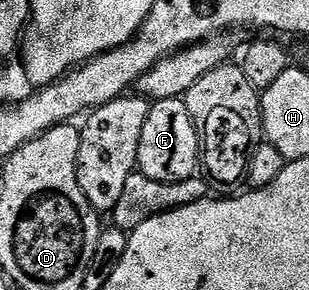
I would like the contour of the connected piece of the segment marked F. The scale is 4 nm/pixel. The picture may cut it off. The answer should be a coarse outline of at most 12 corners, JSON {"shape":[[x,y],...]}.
{"shape":[[187,101],[152,102],[138,140],[139,173],[193,177],[200,133]]}

